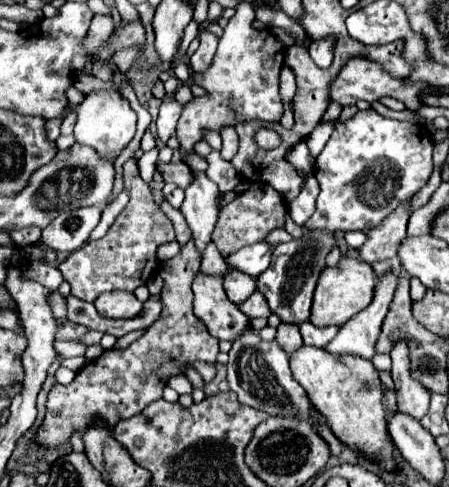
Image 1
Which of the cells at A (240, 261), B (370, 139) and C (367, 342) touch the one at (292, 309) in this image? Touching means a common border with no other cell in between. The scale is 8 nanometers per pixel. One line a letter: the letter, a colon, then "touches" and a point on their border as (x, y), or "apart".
A: touches (268, 263)
B: touches (320, 230)
C: apart

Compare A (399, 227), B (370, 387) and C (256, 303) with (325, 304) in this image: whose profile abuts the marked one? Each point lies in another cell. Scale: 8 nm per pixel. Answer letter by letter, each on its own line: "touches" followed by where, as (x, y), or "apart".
A: touches (364, 261)
B: apart
C: apart

